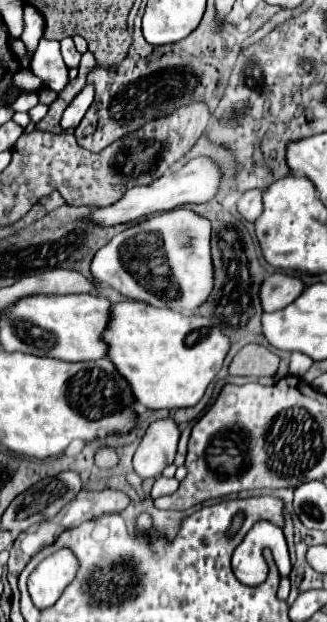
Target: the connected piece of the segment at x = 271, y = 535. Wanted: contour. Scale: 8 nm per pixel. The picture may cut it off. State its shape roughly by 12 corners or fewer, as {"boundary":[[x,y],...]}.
{"boundary":[[259,520],[233,554],[233,572],[247,584],[253,548],[269,548],[281,576],[291,572],[283,530]]}

